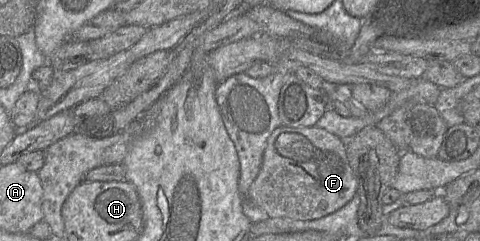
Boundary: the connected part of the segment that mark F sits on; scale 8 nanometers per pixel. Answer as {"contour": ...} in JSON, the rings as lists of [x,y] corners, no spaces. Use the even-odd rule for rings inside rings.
{"contour":[[[278,126],[268,137],[260,171],[249,187],[246,199],[264,210],[270,218],[310,221],[332,214],[357,194],[357,179],[349,164],[345,142],[318,126]]]}

